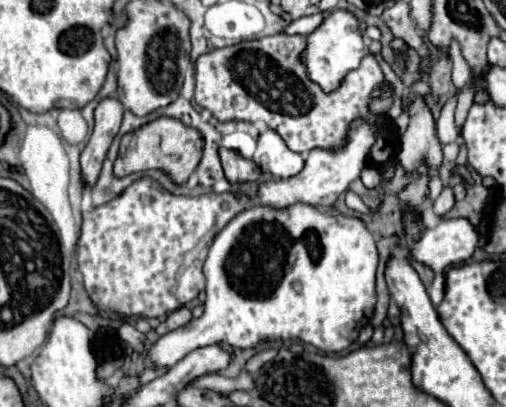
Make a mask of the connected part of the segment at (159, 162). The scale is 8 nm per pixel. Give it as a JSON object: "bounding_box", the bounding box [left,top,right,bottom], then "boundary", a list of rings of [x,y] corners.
{"bounding_box":[114,116,204,184],"boundary":[[[160,116],[160,118],[144,124],[142,128],[122,136],[120,154],[114,162],[114,174],[122,178],[132,172],[160,168],[160,170],[168,172],[174,182],[182,184],[188,180],[188,176],[198,166],[198,162],[202,158],[202,150],[204,150],[204,138],[198,130],[182,124],[178,118]]]}

